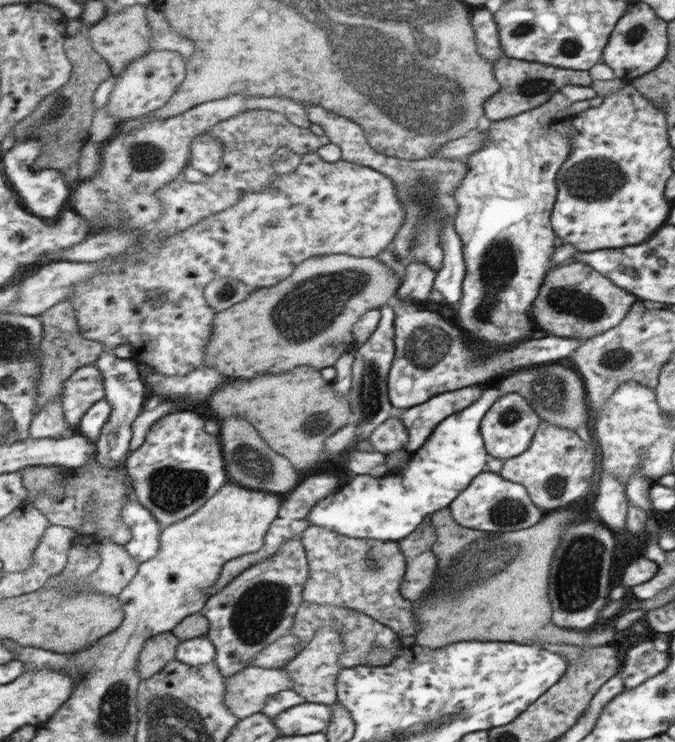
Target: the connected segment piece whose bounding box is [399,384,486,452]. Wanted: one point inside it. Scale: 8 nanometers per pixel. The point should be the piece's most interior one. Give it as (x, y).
(421, 421)

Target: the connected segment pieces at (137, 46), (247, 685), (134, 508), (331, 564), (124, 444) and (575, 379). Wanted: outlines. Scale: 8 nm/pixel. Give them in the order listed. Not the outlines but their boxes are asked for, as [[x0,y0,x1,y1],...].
[[89,3,153,74],[226,666,292,718],[121,486,161,563],[301,525,417,638],[96,350,145,468],[496,362,588,431]]

